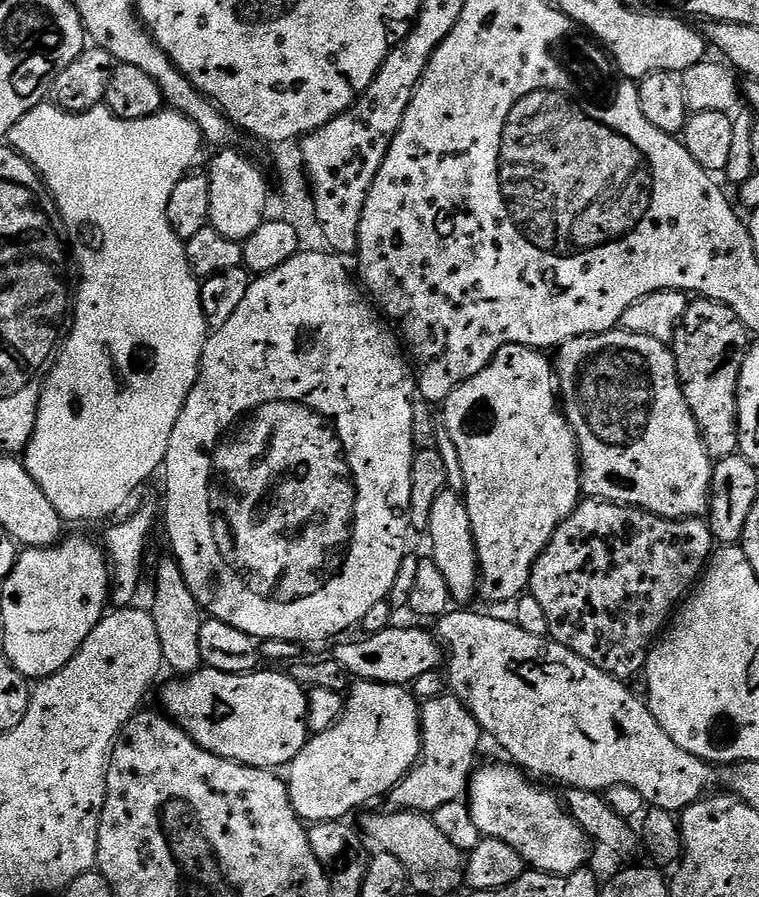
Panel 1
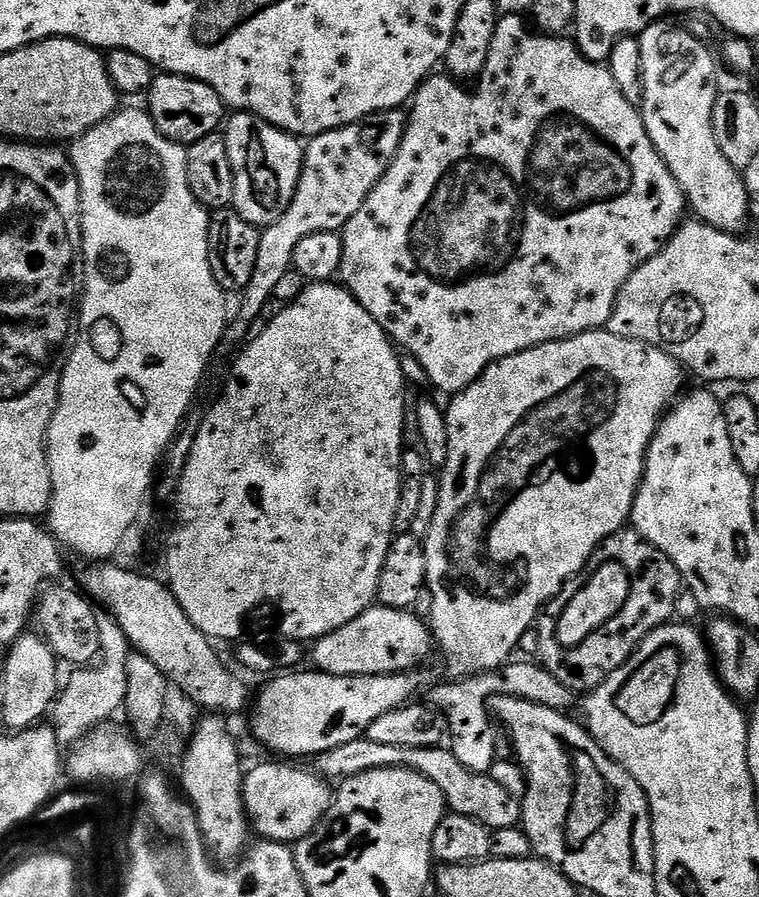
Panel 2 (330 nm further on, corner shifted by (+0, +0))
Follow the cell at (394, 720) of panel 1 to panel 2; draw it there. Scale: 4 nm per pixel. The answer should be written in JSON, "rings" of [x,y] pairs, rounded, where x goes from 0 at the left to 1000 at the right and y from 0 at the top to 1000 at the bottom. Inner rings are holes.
{"rings":[[[364,849],[369,852],[343,852],[339,856],[328,855],[321,867],[321,899],[327,906],[331,922],[339,933],[348,936],[361,936],[381,943],[407,935],[411,926],[427,914],[427,909],[436,906],[440,901],[440,878],[427,866],[401,856],[383,856],[383,851]]]}

